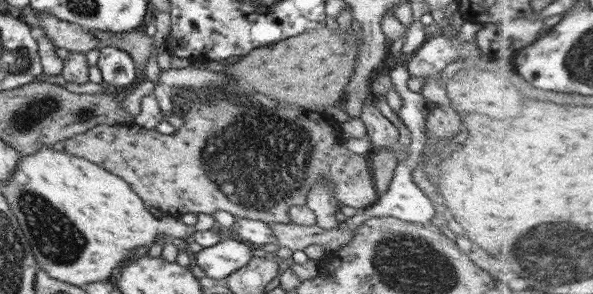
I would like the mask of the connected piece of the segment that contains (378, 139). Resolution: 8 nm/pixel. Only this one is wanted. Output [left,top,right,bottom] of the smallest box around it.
[360,99,398,149]

